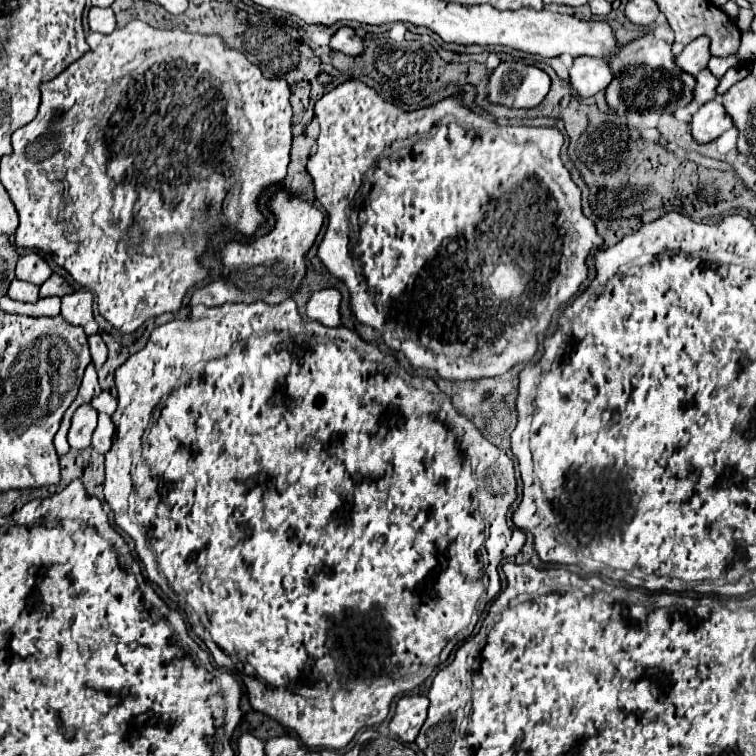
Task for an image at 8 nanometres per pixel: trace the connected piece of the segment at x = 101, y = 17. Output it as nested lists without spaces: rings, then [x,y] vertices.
[[[92,7],[88,13],[88,25],[90,31],[98,31],[98,33],[112,33],[116,29],[116,19],[114,19],[114,11],[110,7],[100,9],[100,7]]]

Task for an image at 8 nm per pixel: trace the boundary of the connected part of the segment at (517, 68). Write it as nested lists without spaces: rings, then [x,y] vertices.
[[[502,61],[488,79],[488,103],[508,109],[534,109],[550,89],[550,77],[532,65]]]

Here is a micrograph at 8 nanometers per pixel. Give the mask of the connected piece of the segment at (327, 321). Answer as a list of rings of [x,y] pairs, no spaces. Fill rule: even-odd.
[[[338,289],[316,291],[308,301],[306,313],[310,319],[316,319],[326,327],[340,327],[342,325],[340,301],[342,301],[342,295]]]

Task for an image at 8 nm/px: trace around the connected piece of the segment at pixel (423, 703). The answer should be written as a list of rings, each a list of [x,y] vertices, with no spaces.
[[[404,695],[396,703],[396,711],[390,719],[390,731],[396,733],[402,741],[412,743],[420,733],[420,727],[426,721],[428,697],[424,695]]]

